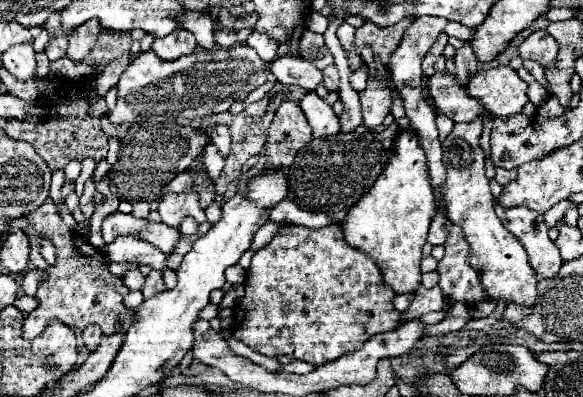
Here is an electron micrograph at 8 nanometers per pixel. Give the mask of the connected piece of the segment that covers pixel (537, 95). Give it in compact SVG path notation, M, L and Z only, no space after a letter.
M520 68L518 74L520 74L520 78L522 78L524 82L528 82L528 100L530 100L534 106L542 104L542 102L548 98L548 90L546 90L542 84L538 84L536 78L534 78L526 68Z

